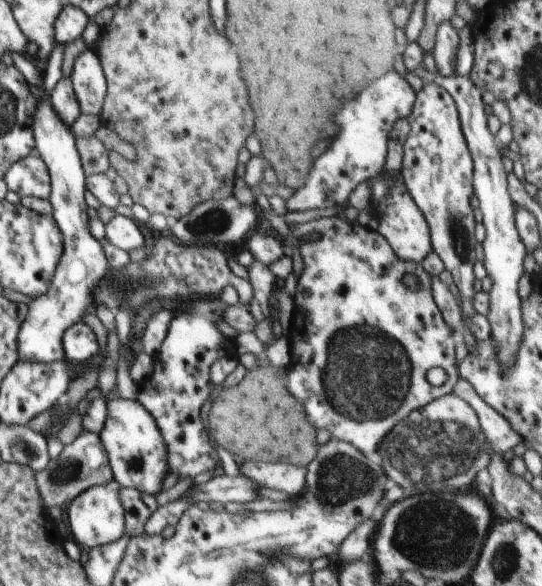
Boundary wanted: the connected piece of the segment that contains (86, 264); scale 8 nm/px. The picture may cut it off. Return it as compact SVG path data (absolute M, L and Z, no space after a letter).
M49 98L37 102L33 119L35 153L42 158L50 174L51 194L48 200L53 209L53 218L63 235L64 253L58 262L49 290L28 305L29 310L21 325L17 344L20 359L47 364L65 357L63 337L66 330L71 325L82 322L82 317L95 305L95 287L109 274L111 267L104 254L102 242L90 232L90 218L86 212L89 205L84 195L87 177L75 144L75 135L58 117Z

